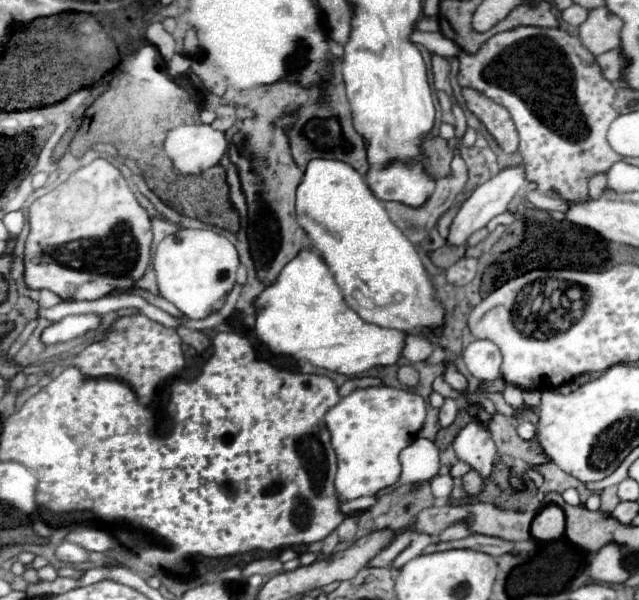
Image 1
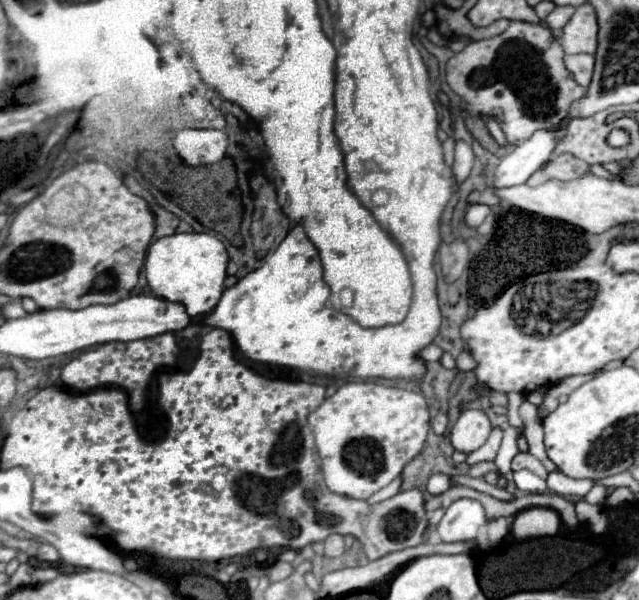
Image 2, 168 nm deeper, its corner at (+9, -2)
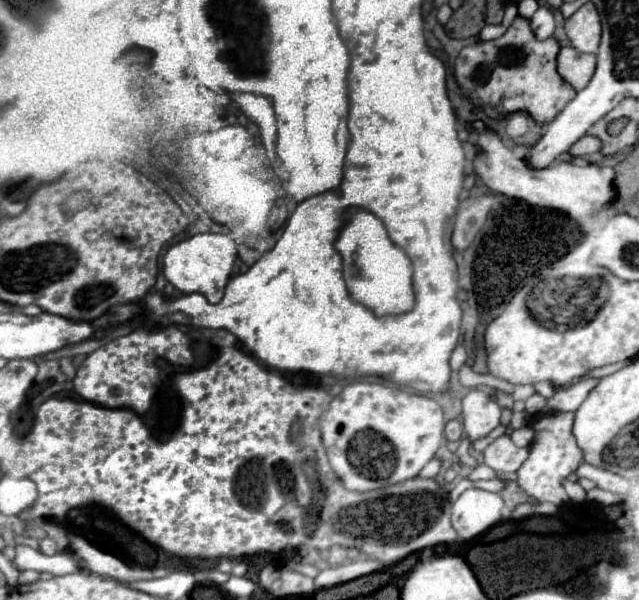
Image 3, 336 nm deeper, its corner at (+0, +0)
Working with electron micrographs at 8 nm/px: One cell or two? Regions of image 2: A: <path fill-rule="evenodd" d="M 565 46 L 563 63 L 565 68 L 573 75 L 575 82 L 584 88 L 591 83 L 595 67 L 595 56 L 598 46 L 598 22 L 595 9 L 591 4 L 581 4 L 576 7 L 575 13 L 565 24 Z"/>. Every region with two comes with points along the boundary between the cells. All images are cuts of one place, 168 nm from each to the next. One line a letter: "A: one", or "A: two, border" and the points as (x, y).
A: two, border (593, 54), (582, 52), (564, 55)

